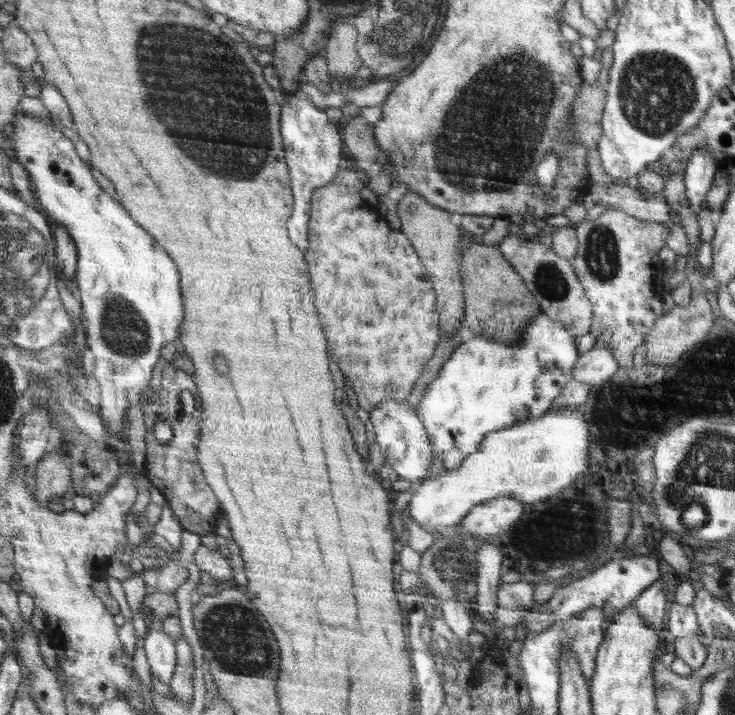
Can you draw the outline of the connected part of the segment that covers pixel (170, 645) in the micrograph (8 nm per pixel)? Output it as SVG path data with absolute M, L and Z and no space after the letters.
M148 625L147 635L143 642L148 664L151 666L151 674L158 680L168 685L174 674L177 661L175 655L175 643L163 630L152 629Z

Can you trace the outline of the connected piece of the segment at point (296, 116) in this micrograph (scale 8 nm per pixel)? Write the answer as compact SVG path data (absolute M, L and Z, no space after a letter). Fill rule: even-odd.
M290 93L285 96L284 101L279 129L286 152L286 164L290 170L291 191L295 198L295 209L288 220L290 240L306 250L309 245L310 196L313 196L314 190L329 184L336 176L340 160L343 160L340 146L342 140L338 128L330 124L328 116L308 98L302 94Z

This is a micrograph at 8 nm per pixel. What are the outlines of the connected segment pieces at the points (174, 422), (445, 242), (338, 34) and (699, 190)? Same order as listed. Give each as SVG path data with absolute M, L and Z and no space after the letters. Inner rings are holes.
M167 364L163 370L163 393L159 396L150 395L144 404L144 420L147 428L145 434L146 462L142 469L146 478L154 485L160 494L164 495L165 500L170 502L170 508L174 516L179 518L179 523L185 530L204 536L214 534L222 522L218 520L218 514L223 512L221 501L213 493L212 487L205 481L205 475L197 461L197 444L200 436L202 416L202 402L198 399L197 386L193 375L183 373L175 369L172 364ZM181 390L188 390L193 394L195 410L184 412L180 397ZM157 421L166 421L172 427L172 438L162 444L156 440L153 433L154 425Z
M408 192L397 204L397 213L401 229L406 238L412 242L414 250L424 265L436 293L436 309L438 309L438 333L440 338L452 337L460 326L464 312L465 284L462 283L460 258L460 230L450 222L450 214L440 206L430 204L423 196Z
M352 18L333 22L324 52L330 76L339 80L356 78L358 68L362 66L362 59L357 53L358 35Z
M701 146L693 152L693 156L687 162L685 169L683 175L685 198L689 209L697 214L704 207L706 193L710 190L717 173L717 162L707 151L707 148Z

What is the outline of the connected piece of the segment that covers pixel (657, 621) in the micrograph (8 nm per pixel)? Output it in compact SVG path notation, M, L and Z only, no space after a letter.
M661 574L658 580L646 587L642 594L633 602L637 607L638 614L647 622L652 630L661 632L664 629L664 618L666 612L666 585Z

